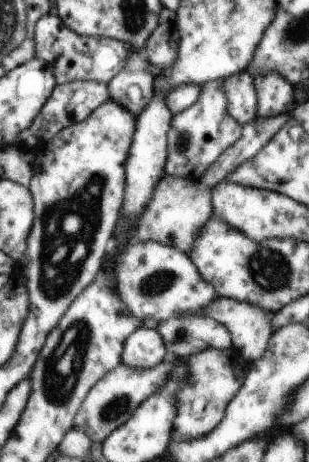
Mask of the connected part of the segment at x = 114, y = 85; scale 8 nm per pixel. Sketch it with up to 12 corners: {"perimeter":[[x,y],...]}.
{"perimeter":[[139,49],[109,81],[110,99],[136,116],[151,100],[154,79]]}

